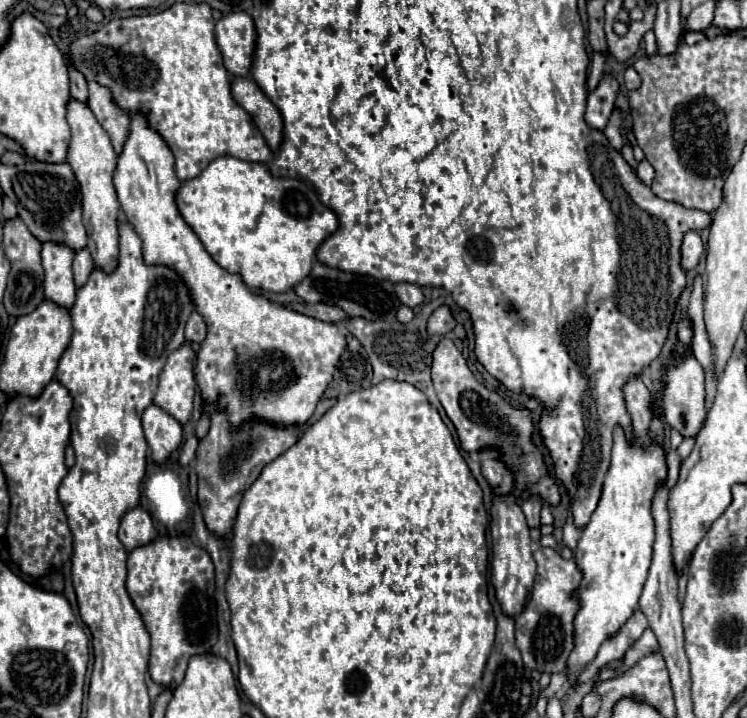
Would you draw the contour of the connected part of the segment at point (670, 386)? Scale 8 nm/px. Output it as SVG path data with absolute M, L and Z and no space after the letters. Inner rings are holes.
M693 351L681 357L681 363L667 367L663 373L663 409L665 419L671 427L681 431L683 437L693 437L699 433L705 419L705 373L697 363Z

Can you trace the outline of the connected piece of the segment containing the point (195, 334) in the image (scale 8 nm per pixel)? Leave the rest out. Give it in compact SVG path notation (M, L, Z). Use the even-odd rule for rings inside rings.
M193 311L191 317L189 317L189 321L187 321L187 327L185 327L185 339L189 343L193 343L193 341L201 343L205 339L205 333L207 333L205 319L197 311Z

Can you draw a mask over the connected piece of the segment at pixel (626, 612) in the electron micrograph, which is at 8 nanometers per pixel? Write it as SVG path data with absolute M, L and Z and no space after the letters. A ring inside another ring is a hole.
M655 413L651 421L651 433L655 445L643 449L641 445L629 445L623 437L621 427L613 431L613 451L611 467L605 475L603 495L595 513L591 515L589 525L583 529L577 549L575 563L583 573L581 585L573 591L573 597L579 603L573 627L575 627L575 645L569 653L565 671L569 683L575 685L581 671L597 657L599 647L613 637L625 621L637 609L643 583L647 579L651 563L651 547L655 539L655 523L651 517L651 499L659 481L667 479L665 451L663 451L663 423Z

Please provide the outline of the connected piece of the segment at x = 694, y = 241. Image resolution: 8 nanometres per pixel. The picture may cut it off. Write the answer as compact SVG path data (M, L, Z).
M689 231L685 237L683 237L683 245L681 245L681 267L685 271L691 271L699 265L701 257L703 257L703 239L699 237L697 231Z

